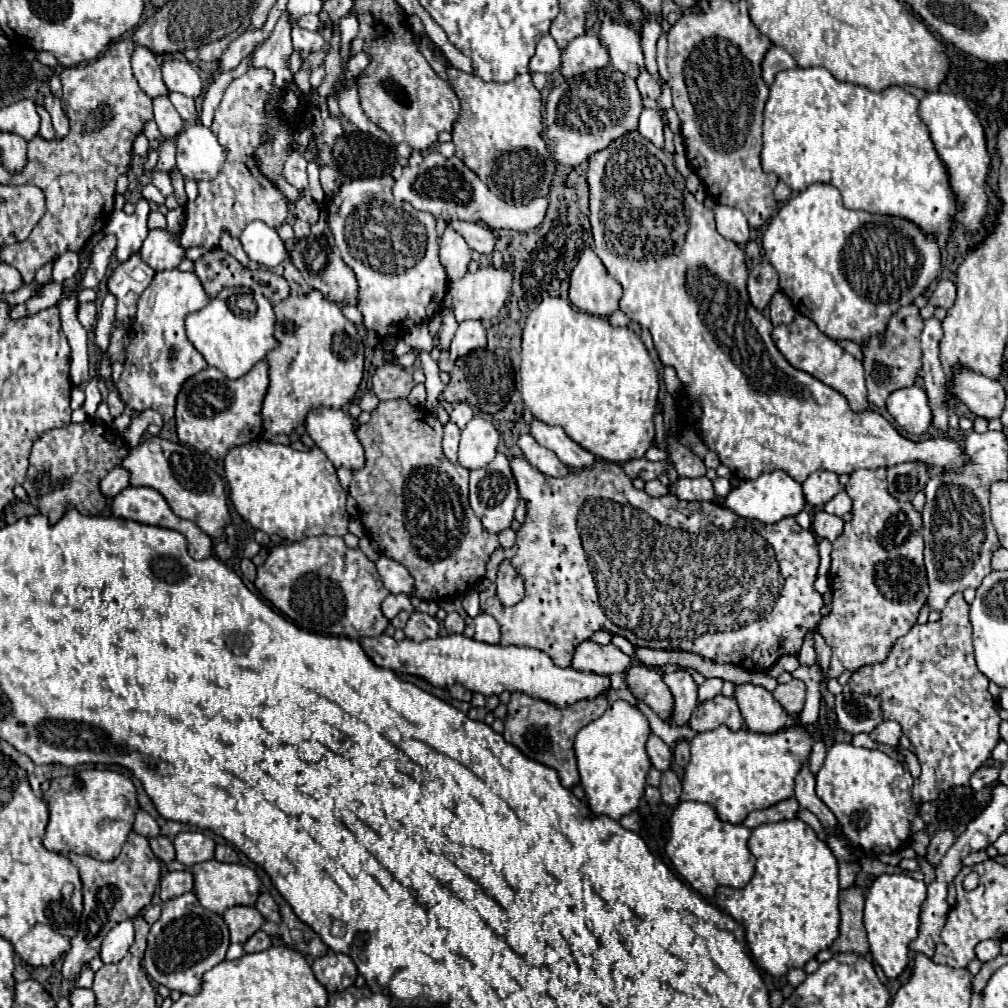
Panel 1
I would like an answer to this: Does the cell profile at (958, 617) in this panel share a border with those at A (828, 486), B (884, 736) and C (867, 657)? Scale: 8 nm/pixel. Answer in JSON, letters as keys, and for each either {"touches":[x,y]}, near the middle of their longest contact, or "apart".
{"A":"apart","B":{"touches":[895,722]},"C":{"touches":[889,651]}}

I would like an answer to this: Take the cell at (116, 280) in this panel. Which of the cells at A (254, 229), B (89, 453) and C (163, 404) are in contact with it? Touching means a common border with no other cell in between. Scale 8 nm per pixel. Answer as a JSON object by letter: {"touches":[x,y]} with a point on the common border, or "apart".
{"A":"apart","B":"apart","C":{"touches":[137,301]}}

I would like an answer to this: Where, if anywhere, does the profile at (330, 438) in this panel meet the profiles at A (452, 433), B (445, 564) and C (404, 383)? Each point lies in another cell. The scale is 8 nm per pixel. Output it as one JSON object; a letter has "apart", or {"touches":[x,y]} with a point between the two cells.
{"A":"apart","B":{"touches":[362,447]},"C":"apart"}

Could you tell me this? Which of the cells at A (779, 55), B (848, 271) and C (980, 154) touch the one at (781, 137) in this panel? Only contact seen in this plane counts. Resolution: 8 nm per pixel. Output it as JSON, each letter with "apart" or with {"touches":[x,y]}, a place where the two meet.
{"A":{"touches":[780,72]},"B":{"touches":[866,210]},"C":{"touches":[941,160]}}

